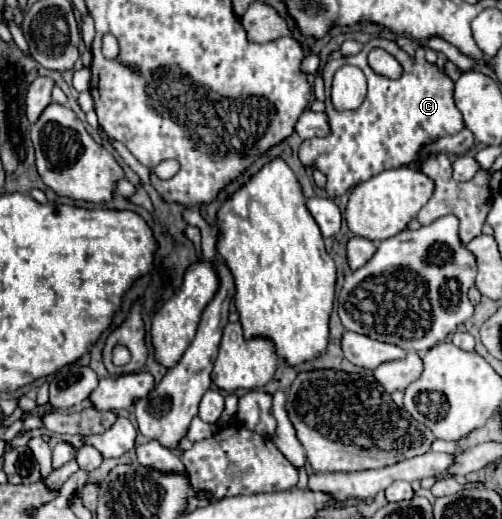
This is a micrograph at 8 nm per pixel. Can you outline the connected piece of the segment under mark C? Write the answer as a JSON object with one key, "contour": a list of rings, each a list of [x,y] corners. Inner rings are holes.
{"contour":[[[373,39],[365,43],[363,49],[353,57],[339,57],[327,61],[321,75],[325,79],[325,113],[329,117],[331,131],[325,137],[313,137],[303,141],[299,149],[299,159],[305,167],[317,167],[327,175],[325,189],[331,197],[345,193],[359,181],[367,181],[367,177],[375,177],[375,173],[381,173],[383,169],[395,169],[413,163],[425,143],[443,135],[455,135],[465,127],[463,117],[453,103],[451,77],[437,65],[429,63],[425,59],[425,51],[417,51],[413,57],[409,57],[393,41]],[[373,47],[389,51],[403,65],[405,71],[401,79],[383,79],[381,75],[371,71],[371,67],[367,65],[367,53]],[[345,63],[359,67],[369,81],[367,99],[359,109],[351,111],[351,115],[339,115],[329,99],[331,79],[335,71]]]}

